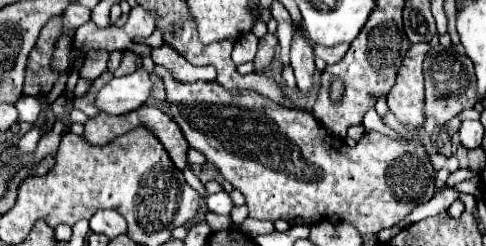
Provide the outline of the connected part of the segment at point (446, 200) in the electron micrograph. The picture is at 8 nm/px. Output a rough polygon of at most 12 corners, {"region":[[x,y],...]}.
{"region":[[447,186],[427,204],[417,206],[399,226],[437,216],[461,196],[459,190]]}

